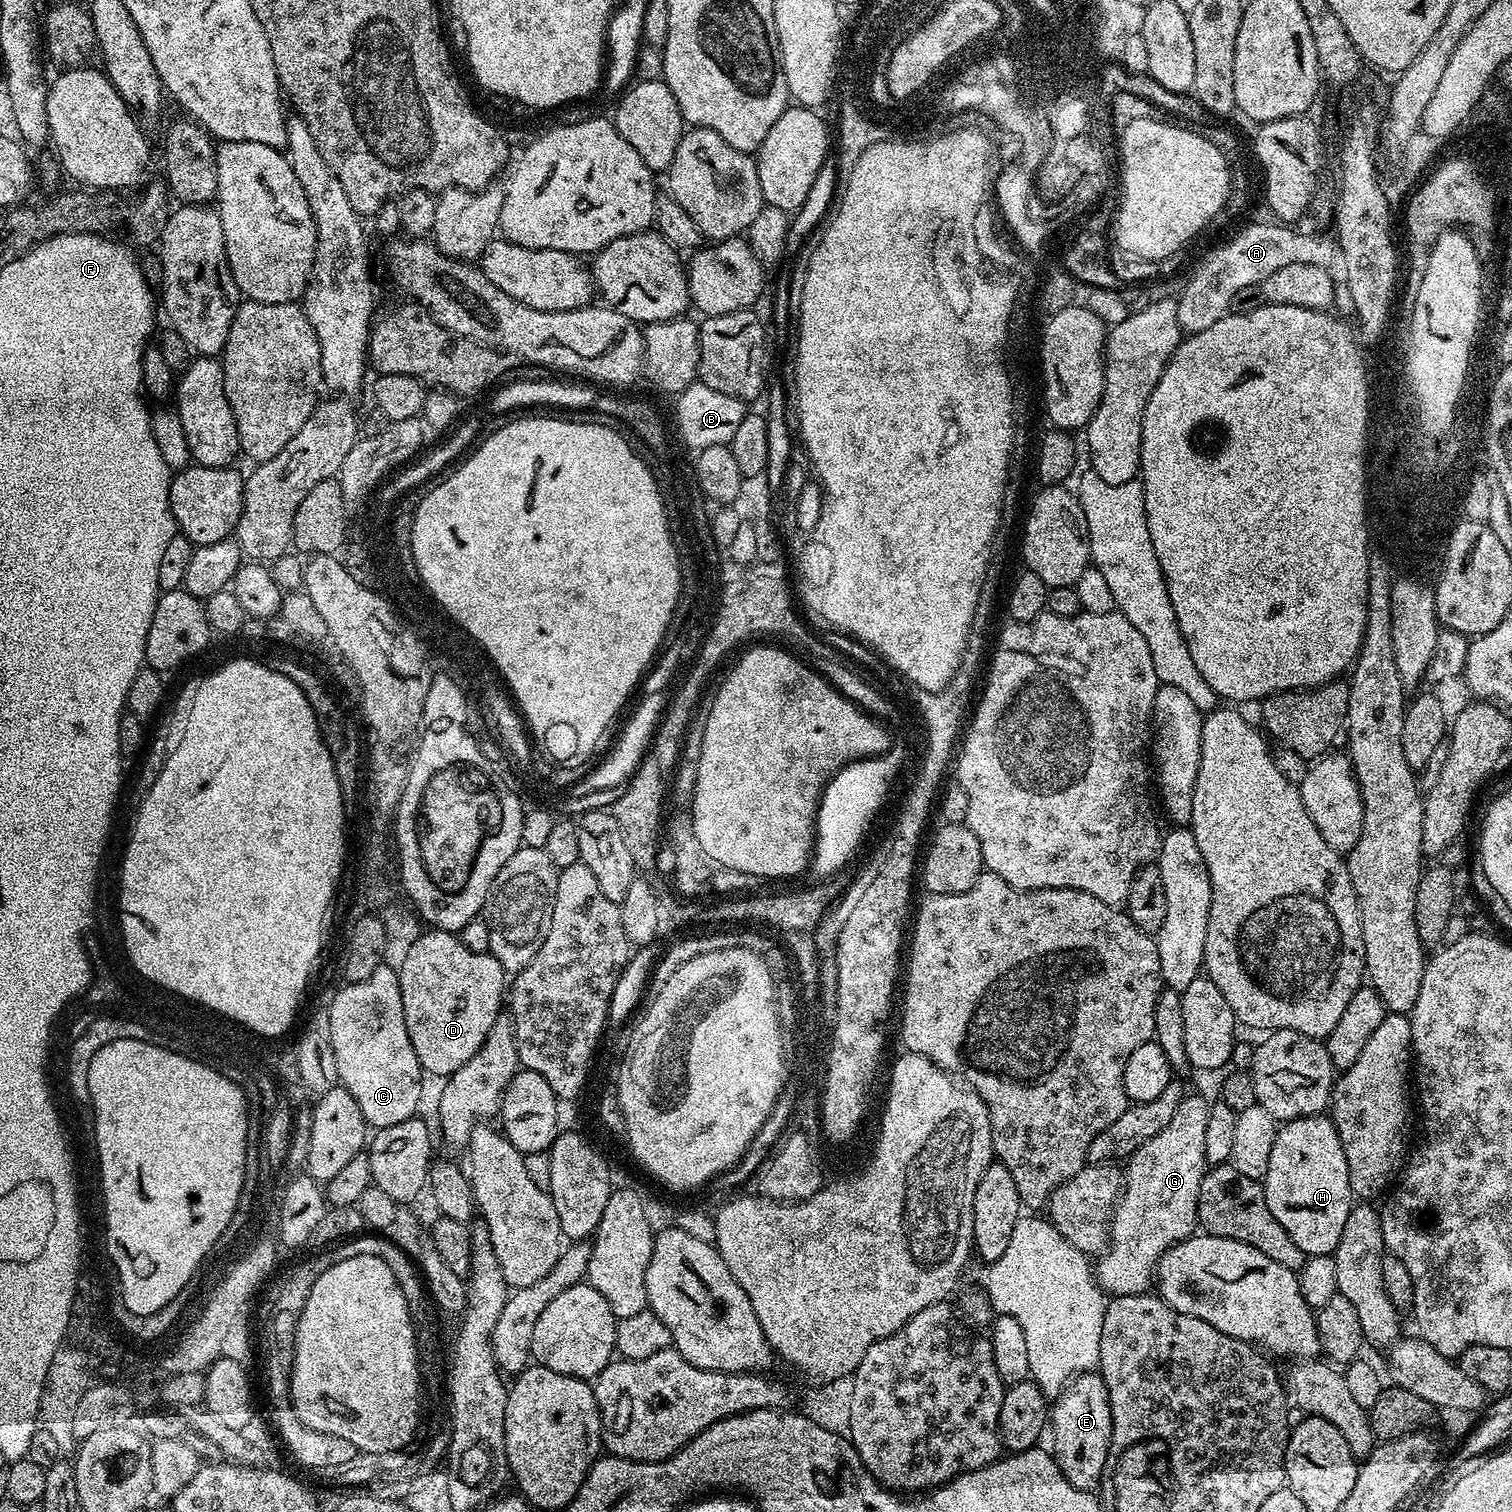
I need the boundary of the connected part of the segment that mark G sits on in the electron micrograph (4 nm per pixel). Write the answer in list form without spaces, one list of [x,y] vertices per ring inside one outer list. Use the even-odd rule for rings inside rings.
[[[1185,1095],[1183,1102],[1178,1106],[1178,1110],[1174,1110],[1174,1118],[1170,1118],[1164,1129],[1158,1130],[1158,1134],[1154,1134],[1154,1138],[1150,1138],[1150,1142],[1142,1142],[1142,1146],[1138,1146],[1138,1150],[1134,1150],[1134,1154],[1128,1157],[1126,1161],[1126,1171],[1122,1176],[1122,1191],[1120,1199],[1116,1201],[1116,1207],[1112,1210],[1112,1219],[1108,1226],[1108,1242],[1103,1252],[1099,1253],[1098,1259],[1094,1264],[1094,1275],[1096,1282],[1100,1286],[1101,1292],[1109,1297],[1114,1296],[1138,1296],[1147,1293],[1153,1287],[1154,1277],[1156,1274],[1156,1263],[1162,1258],[1162,1254],[1166,1254],[1168,1248],[1172,1248],[1178,1242],[1187,1240],[1189,1236],[1197,1231],[1198,1221],[1196,1211],[1198,1210],[1198,1190],[1202,1186],[1202,1178],[1206,1171],[1206,1114],[1208,1113],[1209,1101],[1203,1100],[1200,1096]]]

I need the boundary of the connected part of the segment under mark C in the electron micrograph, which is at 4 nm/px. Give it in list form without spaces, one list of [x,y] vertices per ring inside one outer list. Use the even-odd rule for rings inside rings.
[[[381,966],[374,970],[370,978],[365,978],[362,982],[354,982],[353,984],[345,983],[341,987],[333,994],[332,1001],[328,1004],[328,1021],[326,1021],[326,1027],[330,1034],[330,1046],[334,1046],[334,1059],[338,1062],[340,1084],[346,1090],[350,1090],[350,1094],[354,1094],[354,1098],[358,1102],[358,1110],[362,1110],[362,1118],[369,1129],[379,1130],[386,1126],[398,1126],[398,1122],[406,1122],[413,1119],[417,1115],[416,1107],[420,1104],[420,1076],[422,1077],[422,1069],[418,1062],[418,1054],[414,1054],[414,1046],[410,1046],[410,1034],[406,1034],[406,1018],[402,1010],[399,971],[395,967],[387,968],[387,966]]]

